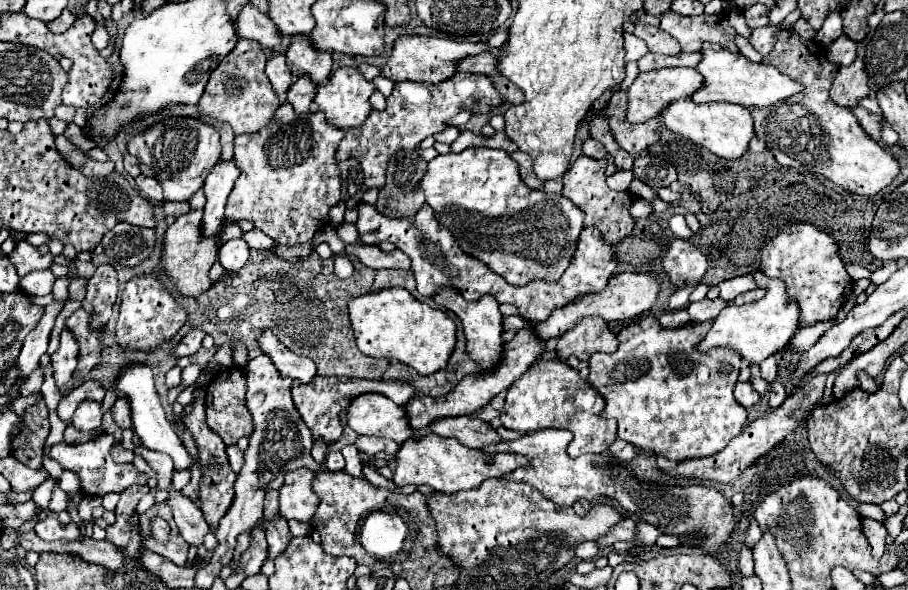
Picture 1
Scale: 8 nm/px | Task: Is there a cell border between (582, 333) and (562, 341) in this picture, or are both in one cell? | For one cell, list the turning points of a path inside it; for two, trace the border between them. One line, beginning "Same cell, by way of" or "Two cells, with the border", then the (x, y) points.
Same cell, by way of (572, 338)

